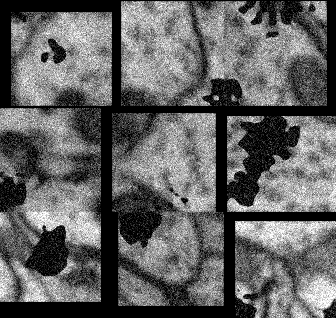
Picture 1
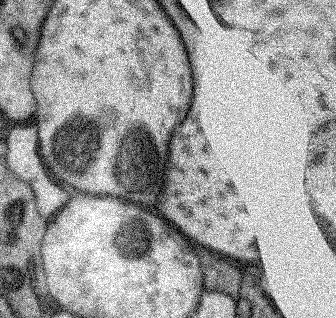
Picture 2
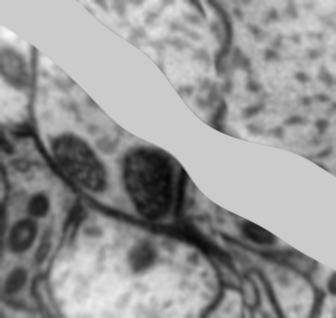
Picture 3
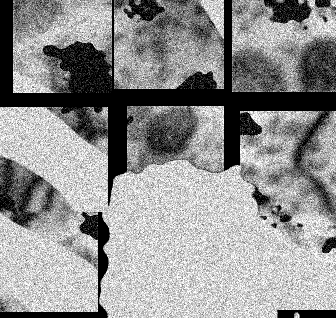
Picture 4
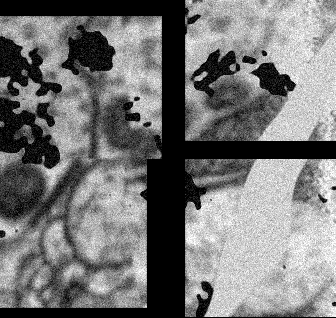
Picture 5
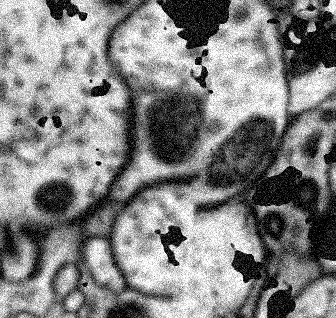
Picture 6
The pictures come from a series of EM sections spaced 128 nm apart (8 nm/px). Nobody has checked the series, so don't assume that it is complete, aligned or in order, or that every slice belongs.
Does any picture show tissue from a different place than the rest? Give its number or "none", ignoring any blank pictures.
none

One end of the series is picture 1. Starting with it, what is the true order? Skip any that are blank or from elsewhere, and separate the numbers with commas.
1, 4, 2, 3, 6, 5

